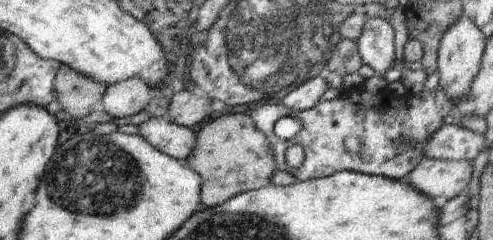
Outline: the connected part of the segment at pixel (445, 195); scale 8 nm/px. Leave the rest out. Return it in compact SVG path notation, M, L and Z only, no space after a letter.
M423 158L419 165L403 182L411 184L417 191L427 194L441 203L459 196L467 190L473 166L469 160L428 160Z

